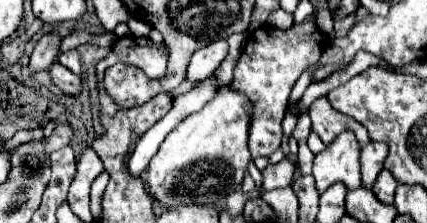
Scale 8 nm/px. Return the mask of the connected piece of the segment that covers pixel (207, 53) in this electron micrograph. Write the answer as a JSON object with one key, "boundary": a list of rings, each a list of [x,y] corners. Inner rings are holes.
{"boundary":[[[225,40],[207,44],[199,52],[195,52],[195,56],[191,58],[185,78],[191,82],[201,82],[209,78],[215,72],[215,68],[221,64],[221,60],[227,56],[227,50],[229,50],[229,44]]]}

